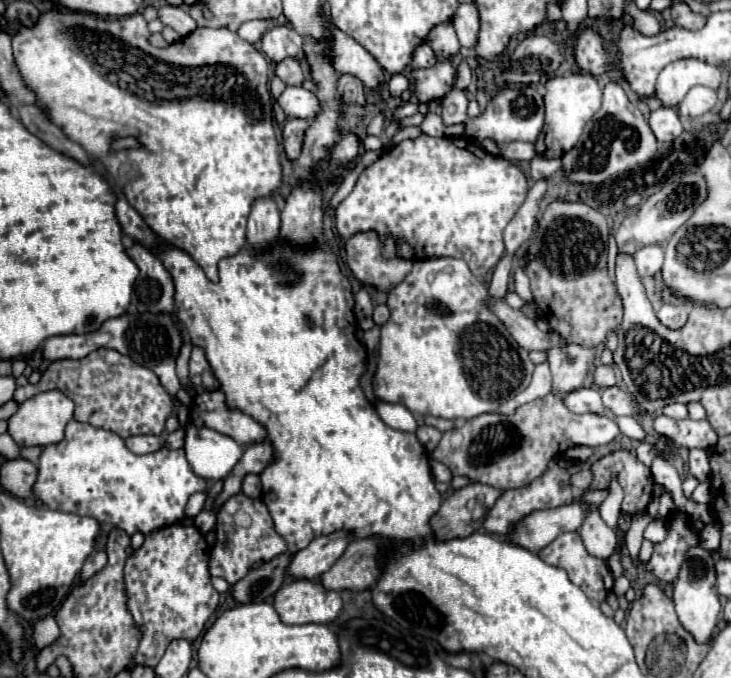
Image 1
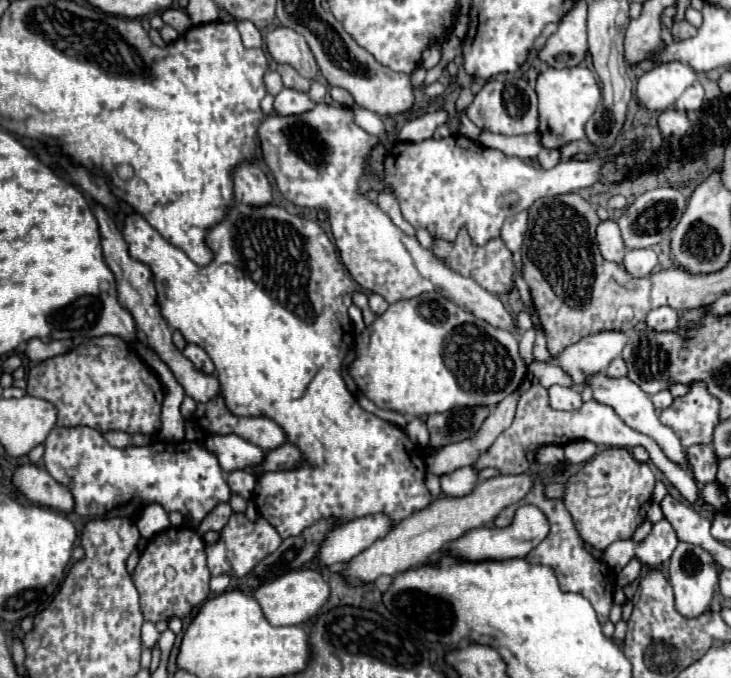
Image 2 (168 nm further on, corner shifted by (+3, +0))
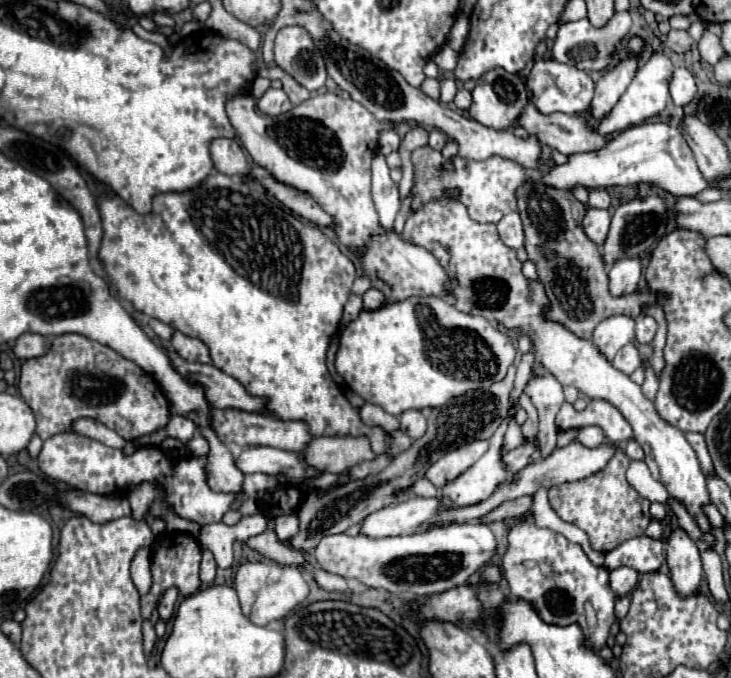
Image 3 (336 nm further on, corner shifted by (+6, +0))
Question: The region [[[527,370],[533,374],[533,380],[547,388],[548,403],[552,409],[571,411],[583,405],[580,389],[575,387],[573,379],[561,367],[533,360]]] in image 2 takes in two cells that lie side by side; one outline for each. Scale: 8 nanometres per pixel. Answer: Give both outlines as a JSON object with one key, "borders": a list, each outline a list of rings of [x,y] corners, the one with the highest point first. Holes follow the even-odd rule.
{"borders":[[[[533,360],[527,370],[533,374],[533,380],[537,381],[542,387],[550,388],[551,385],[561,385],[561,387],[573,388],[575,383],[567,371],[561,367],[546,362]]],[[[551,385],[547,388],[547,392],[549,407],[552,409],[571,411],[583,405],[581,391],[578,387],[567,388],[561,385]]]]}

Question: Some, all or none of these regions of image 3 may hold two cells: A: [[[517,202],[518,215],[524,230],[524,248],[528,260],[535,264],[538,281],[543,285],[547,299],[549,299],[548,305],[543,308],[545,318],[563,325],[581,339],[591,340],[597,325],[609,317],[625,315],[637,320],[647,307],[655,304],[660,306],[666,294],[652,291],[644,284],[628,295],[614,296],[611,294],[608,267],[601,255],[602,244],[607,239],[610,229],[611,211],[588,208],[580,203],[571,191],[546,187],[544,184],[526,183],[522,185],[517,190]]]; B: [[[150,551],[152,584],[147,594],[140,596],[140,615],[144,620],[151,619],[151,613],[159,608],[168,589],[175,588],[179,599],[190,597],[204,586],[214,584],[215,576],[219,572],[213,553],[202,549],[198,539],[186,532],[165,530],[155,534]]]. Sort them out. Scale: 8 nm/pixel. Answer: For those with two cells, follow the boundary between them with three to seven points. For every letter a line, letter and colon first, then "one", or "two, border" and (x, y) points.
A: two, border (588, 208), (581, 220), (581, 225), (584, 233), (600, 248)
B: two, border (203, 549), (199, 565), (199, 575), (203, 586)

